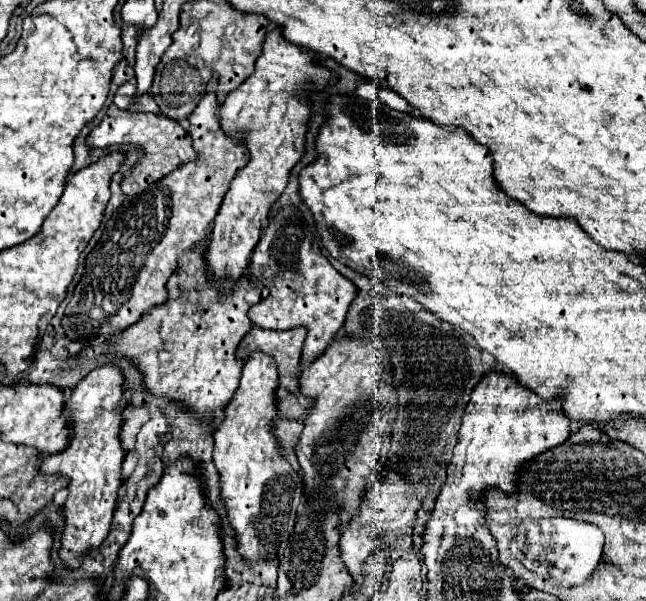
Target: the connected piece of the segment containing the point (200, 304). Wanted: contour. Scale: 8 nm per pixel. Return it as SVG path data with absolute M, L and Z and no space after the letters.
M205 241L197 245L197 249L189 249L189 253L181 253L179 269L175 269L167 283L169 301L165 305L149 309L141 321L125 329L113 343L89 347L85 357L93 359L107 351L127 355L143 373L149 393L177 399L189 409L207 415L223 413L239 385L243 363L237 361L237 349L241 337L253 327L247 311L261 301L269 289L265 289L265 285L249 285L249 281L241 277L225 297L217 297L217 289L213 289L209 277L205 277L205 257L201 257L201 253L205 253Z

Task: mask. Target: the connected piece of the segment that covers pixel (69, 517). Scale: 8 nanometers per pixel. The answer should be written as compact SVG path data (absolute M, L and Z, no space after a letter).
M99 365L87 373L71 391L65 415L73 425L71 443L65 451L43 457L41 473L63 473L69 477L69 497L65 501L65 531L61 539L61 559L69 569L77 569L89 549L101 545L109 533L117 495L121 487L121 465L125 451L119 439L123 423L123 373L115 365Z

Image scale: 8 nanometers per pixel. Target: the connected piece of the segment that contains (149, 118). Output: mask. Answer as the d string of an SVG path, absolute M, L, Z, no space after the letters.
M111 105L101 121L99 127L93 129L93 133L89 135L87 143L91 147L109 147L109 145L123 145L123 143L135 143L141 145L145 149L145 157L135 165L131 177L125 177L121 183L121 189L125 195L133 197L143 193L151 183L163 179L165 175L169 175L173 169L179 169L181 165L195 161L199 155L193 149L193 139L189 137L189 133L173 119L163 117L163 115L153 115L153 113L131 113L131 111L123 111L117 109L115 105Z

